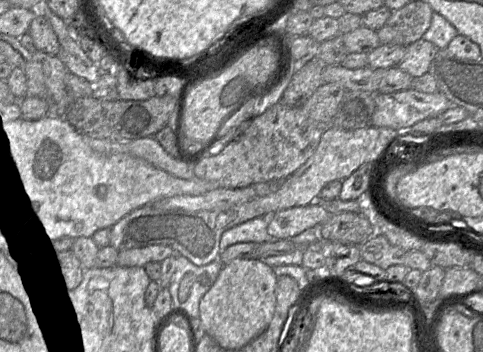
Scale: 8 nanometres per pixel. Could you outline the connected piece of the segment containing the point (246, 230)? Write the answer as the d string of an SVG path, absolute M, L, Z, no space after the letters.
M268 213L262 217L256 217L226 230L220 239L220 252L236 243L264 243L276 242L276 239L268 234L267 226L275 213Z

